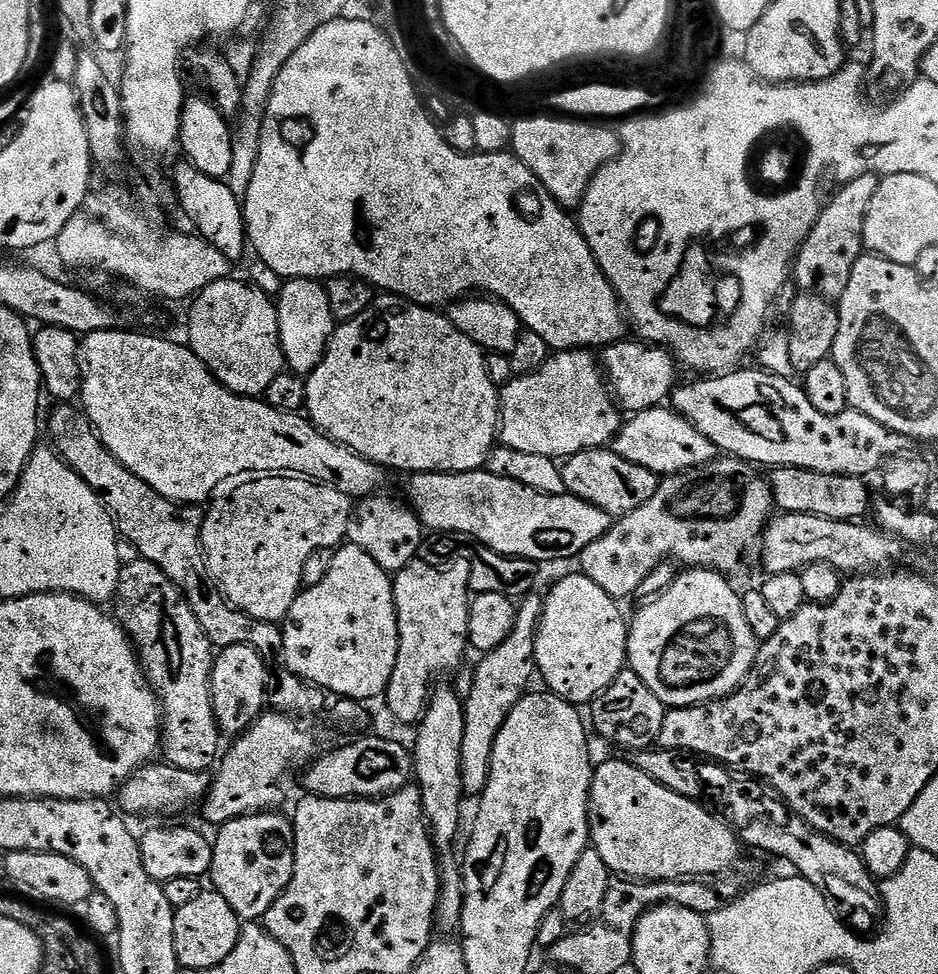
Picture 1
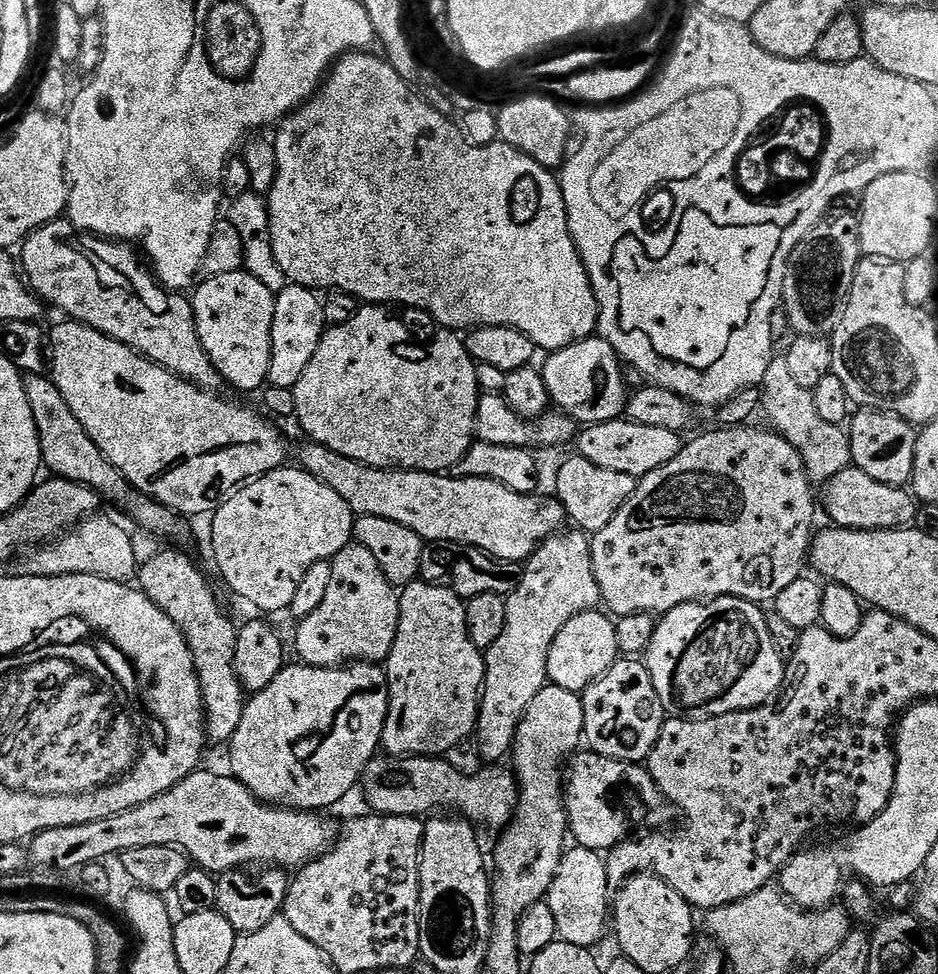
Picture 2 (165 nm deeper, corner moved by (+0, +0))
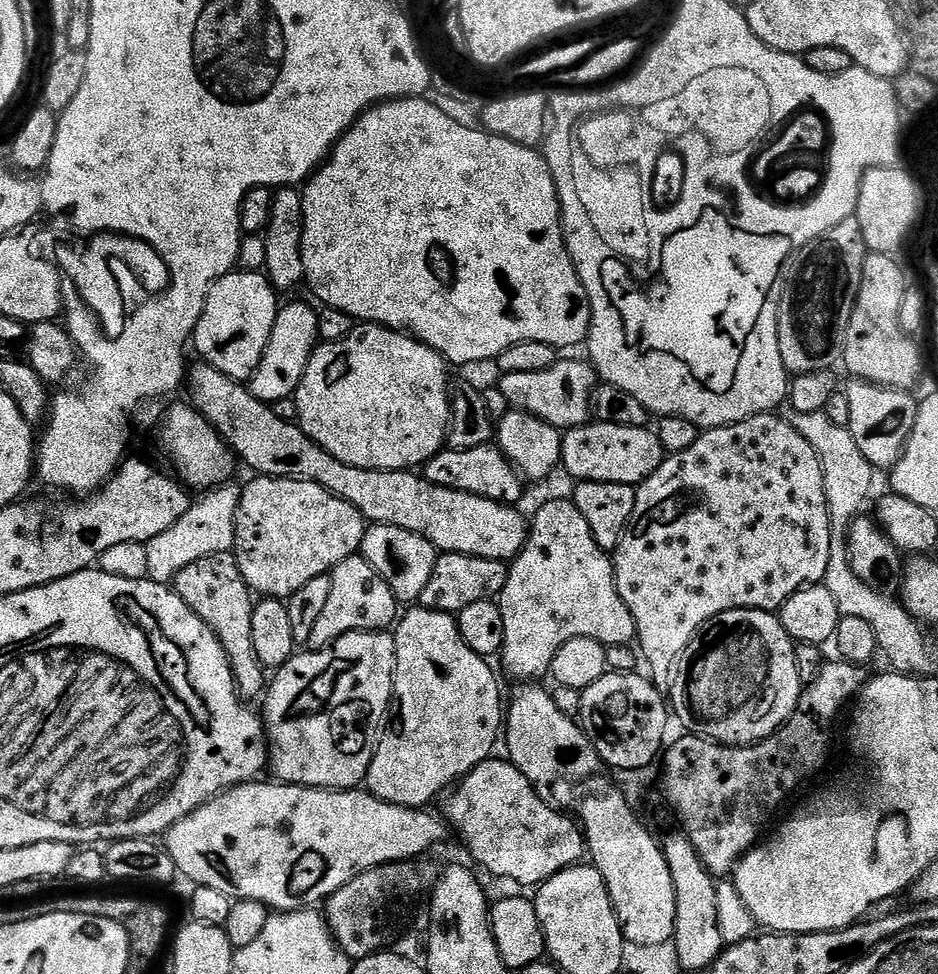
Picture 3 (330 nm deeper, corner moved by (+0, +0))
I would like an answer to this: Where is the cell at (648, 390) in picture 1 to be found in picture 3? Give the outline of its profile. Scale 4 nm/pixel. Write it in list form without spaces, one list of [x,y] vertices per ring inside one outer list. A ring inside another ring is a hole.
[[[557,359],[546,370],[534,374],[503,374],[499,377],[500,393],[506,398],[509,409],[517,412],[529,412],[539,420],[545,420],[550,426],[561,430],[579,428],[589,423],[592,411],[590,398],[596,389],[598,377],[589,361]]]

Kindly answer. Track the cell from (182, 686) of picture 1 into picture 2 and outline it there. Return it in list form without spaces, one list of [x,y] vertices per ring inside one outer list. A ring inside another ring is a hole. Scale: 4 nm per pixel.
[[[162,550],[150,562],[139,565],[138,587],[182,630],[194,657],[194,666],[204,698],[206,736],[216,744],[227,745],[242,722],[246,691],[235,672],[237,625],[220,609],[212,584],[184,550]]]

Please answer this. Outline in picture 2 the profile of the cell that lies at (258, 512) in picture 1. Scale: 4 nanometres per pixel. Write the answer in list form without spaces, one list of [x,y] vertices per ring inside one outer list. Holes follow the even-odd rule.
[[[299,466],[275,468],[264,476],[244,485],[221,508],[211,513],[212,520],[212,556],[216,559],[216,568],[228,588],[236,596],[241,596],[248,604],[261,608],[264,612],[280,612],[291,609],[294,594],[306,570],[319,560],[331,560],[344,547],[353,543],[352,526],[354,513],[346,502],[330,486],[318,482],[309,472]]]

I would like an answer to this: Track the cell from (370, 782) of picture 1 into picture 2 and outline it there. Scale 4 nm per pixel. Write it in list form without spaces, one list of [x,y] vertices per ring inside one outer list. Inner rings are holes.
[[[387,754],[373,756],[362,777],[364,796],[372,807],[369,809],[381,816],[418,816],[421,818],[431,817],[441,810],[451,810],[476,826],[485,824],[488,828],[496,828],[495,830],[507,828],[516,812],[518,789],[515,775],[507,767],[500,768],[504,766],[484,766],[481,772],[467,776],[466,773],[459,772],[454,765],[447,764],[448,762],[447,759],[435,756],[389,756]]]

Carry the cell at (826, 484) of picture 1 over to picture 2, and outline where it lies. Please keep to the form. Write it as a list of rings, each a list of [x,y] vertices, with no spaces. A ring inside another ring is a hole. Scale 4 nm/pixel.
[[[855,466],[847,468],[842,474],[829,480],[823,492],[823,511],[824,508],[828,511],[828,516],[832,519],[829,521],[838,528],[849,528],[850,530],[906,528],[915,521],[918,511],[917,501],[911,491],[886,486],[882,482],[874,482],[870,474],[866,474]]]

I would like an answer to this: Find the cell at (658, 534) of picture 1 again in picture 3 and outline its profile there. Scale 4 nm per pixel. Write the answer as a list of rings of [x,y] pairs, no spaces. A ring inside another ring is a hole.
[[[769,414],[746,418],[737,424],[725,428],[710,428],[699,433],[700,437],[689,448],[669,455],[660,463],[658,470],[644,483],[636,488],[634,514],[630,514],[630,522],[618,542],[615,552],[611,553],[612,569],[618,586],[618,594],[622,602],[626,602],[626,610],[634,617],[636,627],[635,643],[643,663],[648,663],[647,671],[650,679],[657,686],[669,683],[677,660],[690,646],[700,629],[709,624],[718,614],[738,610],[739,608],[757,608],[763,612],[775,613],[790,597],[805,586],[816,586],[823,581],[826,566],[830,566],[830,542],[832,541],[832,523],[826,506],[826,490],[822,482],[822,466],[818,454],[814,454],[814,446],[794,430],[787,419],[779,420],[779,415]]]

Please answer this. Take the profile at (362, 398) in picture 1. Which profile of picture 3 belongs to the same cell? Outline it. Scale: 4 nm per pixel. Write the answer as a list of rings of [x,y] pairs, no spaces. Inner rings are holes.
[[[360,322],[353,327],[352,333],[341,340],[330,340],[321,343],[315,349],[302,374],[302,382],[296,387],[296,420],[300,429],[310,437],[315,444],[322,446],[334,458],[338,458],[344,464],[349,464],[355,468],[365,468],[366,470],[378,470],[379,472],[407,472],[419,469],[428,463],[430,458],[434,458],[445,447],[448,439],[448,425],[452,417],[450,405],[450,383],[448,384],[449,365],[430,346],[420,343],[420,341],[403,332],[396,331],[395,328],[383,328],[380,324],[370,324]]]

